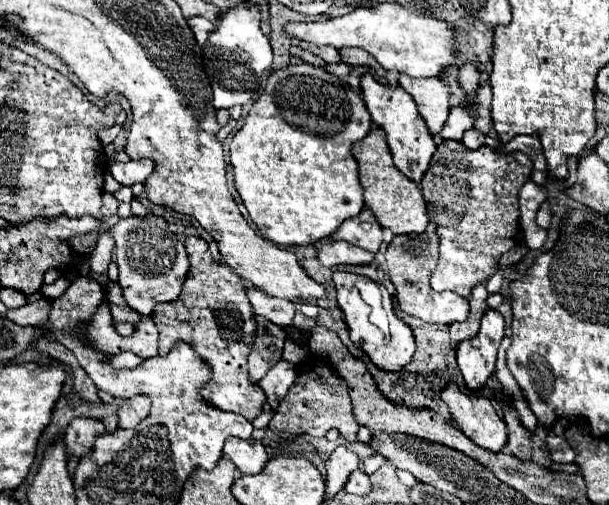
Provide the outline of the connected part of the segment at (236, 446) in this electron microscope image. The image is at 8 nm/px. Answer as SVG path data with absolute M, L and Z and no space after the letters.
M230 438L230 440L226 440L222 452L228 460L234 462L234 466L242 474L258 474L258 472L262 472L262 468L268 462L266 448L262 446L262 442L252 440L252 438L248 438L248 440Z

